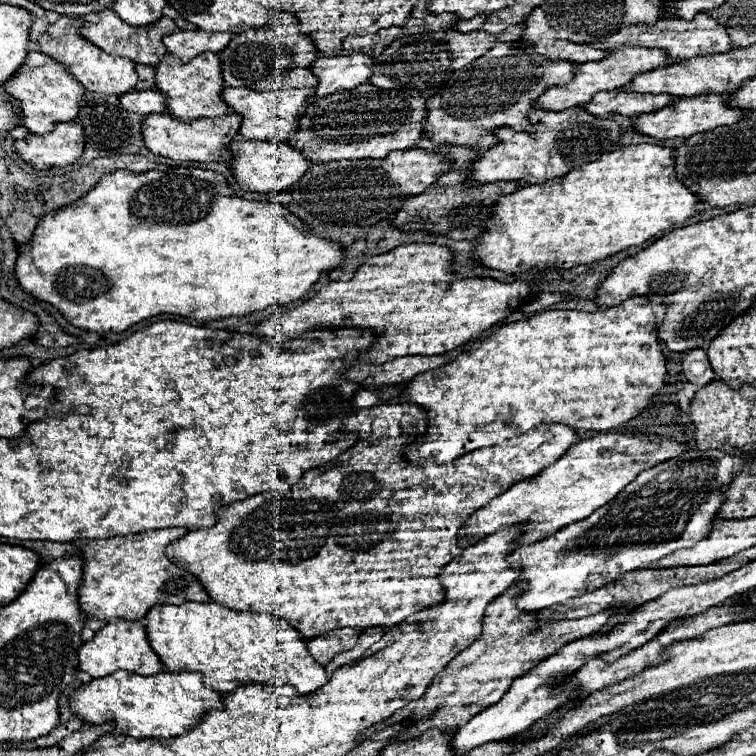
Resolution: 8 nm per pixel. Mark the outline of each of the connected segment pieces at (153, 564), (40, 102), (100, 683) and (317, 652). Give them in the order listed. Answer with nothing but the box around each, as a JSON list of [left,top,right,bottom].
[[79,528,211,620],[3,52,85,134],[71,670,223,738],[307,628,361,666]]

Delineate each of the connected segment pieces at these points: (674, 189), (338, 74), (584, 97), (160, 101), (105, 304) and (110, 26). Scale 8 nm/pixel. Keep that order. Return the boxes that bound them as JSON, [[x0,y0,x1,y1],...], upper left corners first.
[[477,142,703,274],[311,54,375,98],[535,46,671,110],[119,88,167,116],[15,168,343,334],[81,10,177,68]]

